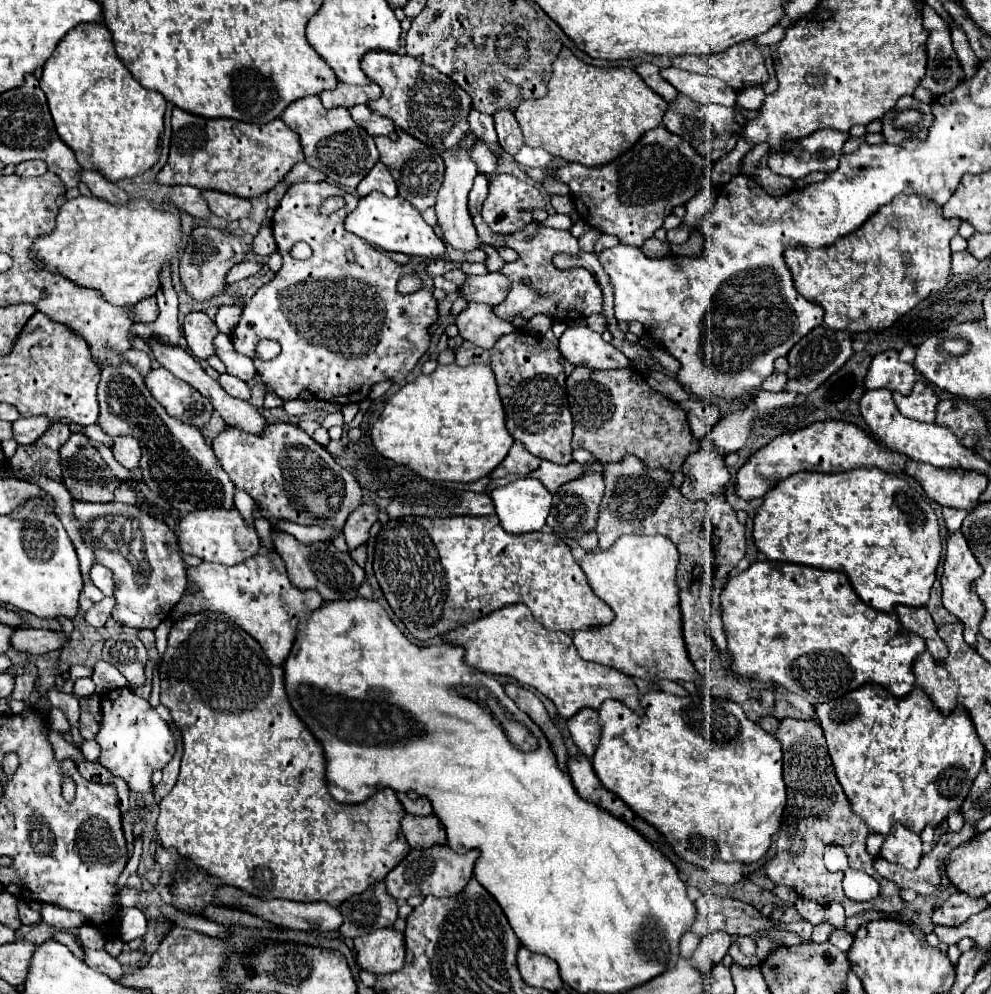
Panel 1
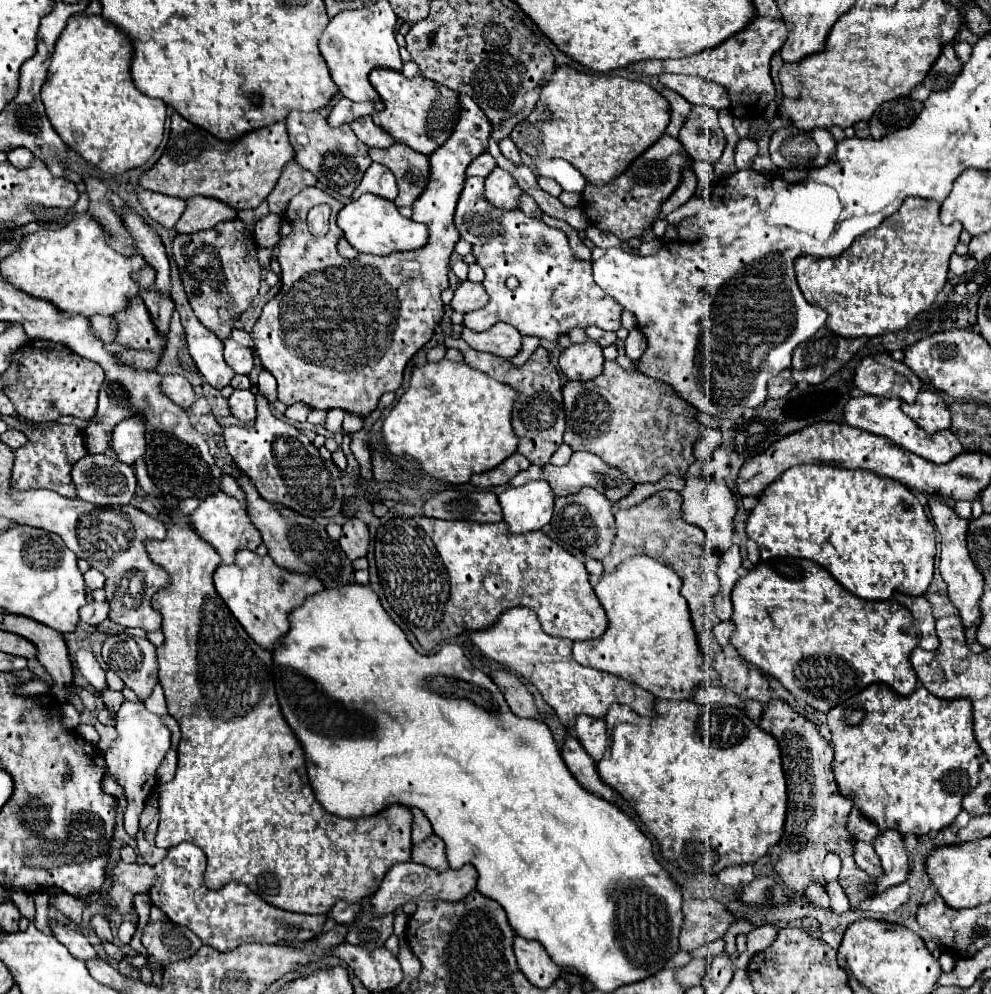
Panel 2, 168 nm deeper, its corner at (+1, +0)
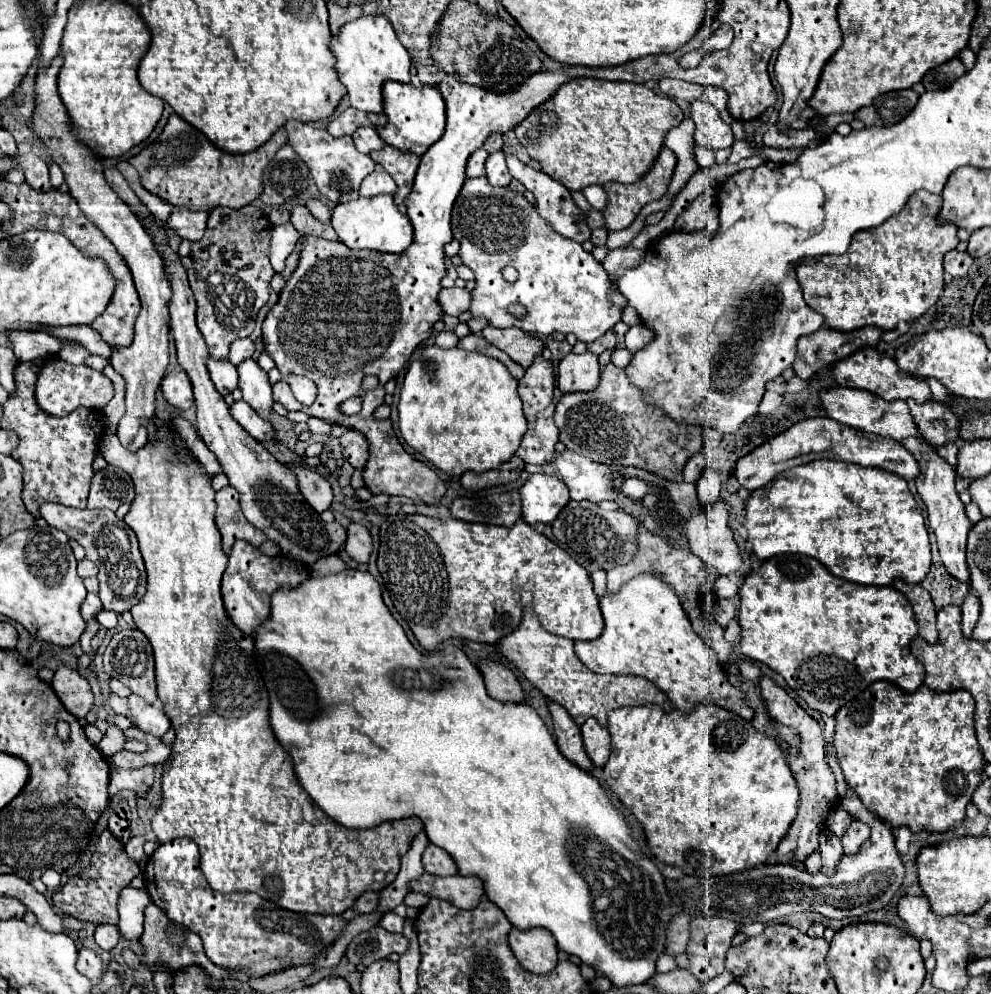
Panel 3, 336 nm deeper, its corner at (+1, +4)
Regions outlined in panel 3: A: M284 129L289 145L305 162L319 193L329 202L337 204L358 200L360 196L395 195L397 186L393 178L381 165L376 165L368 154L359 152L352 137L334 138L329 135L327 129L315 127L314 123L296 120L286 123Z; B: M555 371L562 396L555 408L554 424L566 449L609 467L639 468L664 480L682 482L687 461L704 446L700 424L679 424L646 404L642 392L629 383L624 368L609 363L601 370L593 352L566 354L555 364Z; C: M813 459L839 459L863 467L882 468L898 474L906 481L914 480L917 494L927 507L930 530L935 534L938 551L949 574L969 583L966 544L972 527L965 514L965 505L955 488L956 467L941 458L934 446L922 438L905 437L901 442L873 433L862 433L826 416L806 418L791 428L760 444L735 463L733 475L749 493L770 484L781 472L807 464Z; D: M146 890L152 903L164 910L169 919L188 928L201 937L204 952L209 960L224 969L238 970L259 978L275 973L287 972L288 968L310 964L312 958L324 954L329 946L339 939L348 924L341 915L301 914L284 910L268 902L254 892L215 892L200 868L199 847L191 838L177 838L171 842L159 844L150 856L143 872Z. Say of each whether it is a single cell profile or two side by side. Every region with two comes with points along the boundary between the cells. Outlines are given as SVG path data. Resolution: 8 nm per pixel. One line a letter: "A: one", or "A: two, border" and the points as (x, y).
A: two, border (376, 165), (362, 180), (358, 190), (360, 195)
B: two, border (601, 370), (599, 372), (599, 381), (592, 390), (562, 394)
C: two, border (899, 443), (911, 454), (917, 463), (918, 471), (914, 480)
D: one

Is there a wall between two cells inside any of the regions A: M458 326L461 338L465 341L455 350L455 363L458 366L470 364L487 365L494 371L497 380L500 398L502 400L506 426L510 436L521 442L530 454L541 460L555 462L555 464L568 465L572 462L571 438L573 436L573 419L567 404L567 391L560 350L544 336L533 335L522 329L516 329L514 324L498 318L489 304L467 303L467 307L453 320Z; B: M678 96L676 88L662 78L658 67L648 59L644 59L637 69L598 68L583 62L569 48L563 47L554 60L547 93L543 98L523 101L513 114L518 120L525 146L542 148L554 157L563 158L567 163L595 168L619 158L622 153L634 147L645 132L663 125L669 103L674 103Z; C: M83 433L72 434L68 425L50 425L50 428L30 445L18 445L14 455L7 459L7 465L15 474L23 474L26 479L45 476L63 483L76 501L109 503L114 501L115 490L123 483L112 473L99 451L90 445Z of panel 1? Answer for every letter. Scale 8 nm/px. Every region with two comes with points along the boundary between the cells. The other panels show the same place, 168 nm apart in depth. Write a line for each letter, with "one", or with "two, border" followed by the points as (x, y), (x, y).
A: two, border (516, 330), (503, 335), (488, 349), (478, 346), (471, 341), (465, 341)
B: two, border (635, 69), (641, 79), (653, 91), (669, 102)
C: two, border (71, 433), (58, 450), (63, 482)

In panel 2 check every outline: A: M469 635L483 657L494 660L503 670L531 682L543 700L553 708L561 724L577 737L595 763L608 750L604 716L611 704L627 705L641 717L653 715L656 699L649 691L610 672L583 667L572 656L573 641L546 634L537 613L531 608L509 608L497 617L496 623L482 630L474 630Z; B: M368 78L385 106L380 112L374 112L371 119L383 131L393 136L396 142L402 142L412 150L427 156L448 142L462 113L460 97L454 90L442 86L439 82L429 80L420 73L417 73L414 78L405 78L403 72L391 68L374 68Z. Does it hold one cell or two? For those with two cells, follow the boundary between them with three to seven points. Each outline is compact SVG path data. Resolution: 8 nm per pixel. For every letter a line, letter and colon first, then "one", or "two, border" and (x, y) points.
A: two, border (603, 719), (581, 713), (575, 718), (572, 732)
B: one

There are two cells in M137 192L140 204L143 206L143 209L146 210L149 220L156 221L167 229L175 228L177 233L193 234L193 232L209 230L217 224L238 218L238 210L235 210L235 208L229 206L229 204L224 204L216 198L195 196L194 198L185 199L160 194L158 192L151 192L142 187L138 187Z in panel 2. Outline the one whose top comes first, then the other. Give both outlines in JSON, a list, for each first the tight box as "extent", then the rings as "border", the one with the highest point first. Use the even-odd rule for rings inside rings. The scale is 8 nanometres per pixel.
[{"extent":[137,189,188,229],"border":[[[137,189],[139,200],[149,220],[156,221],[167,229],[173,229],[187,208],[188,199]]]},{"extent":[174,196,237,234],"border":[[[195,196],[188,199],[187,208],[174,228],[181,234],[209,230],[222,222],[237,219],[237,212],[235,208],[216,198]]]}]

